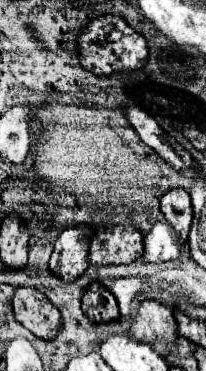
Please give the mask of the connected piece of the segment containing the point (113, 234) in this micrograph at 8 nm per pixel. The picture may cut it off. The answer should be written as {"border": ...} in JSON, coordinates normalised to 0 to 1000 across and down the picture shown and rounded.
{"border":[[[636,606],[519,612],[442,650],[442,714],[626,709],[694,682],[694,628]]]}

